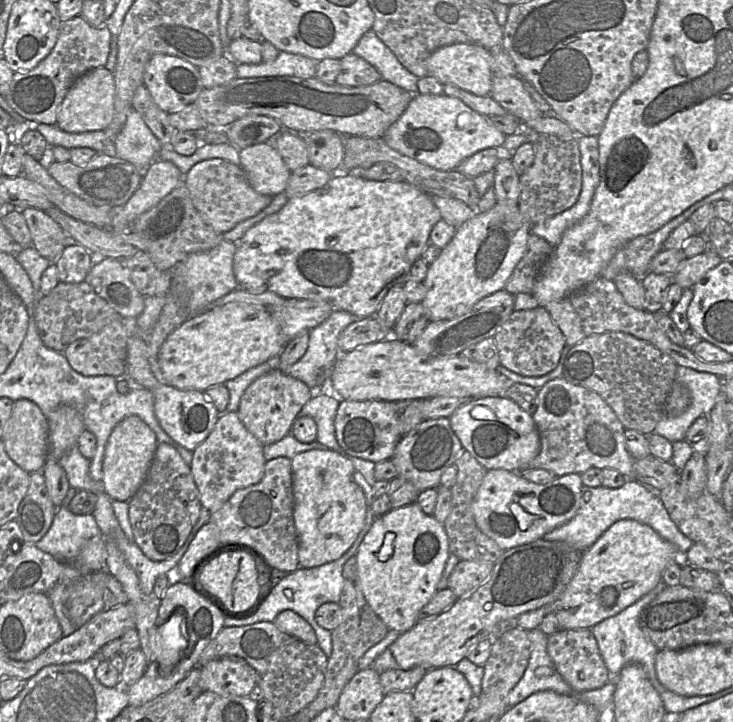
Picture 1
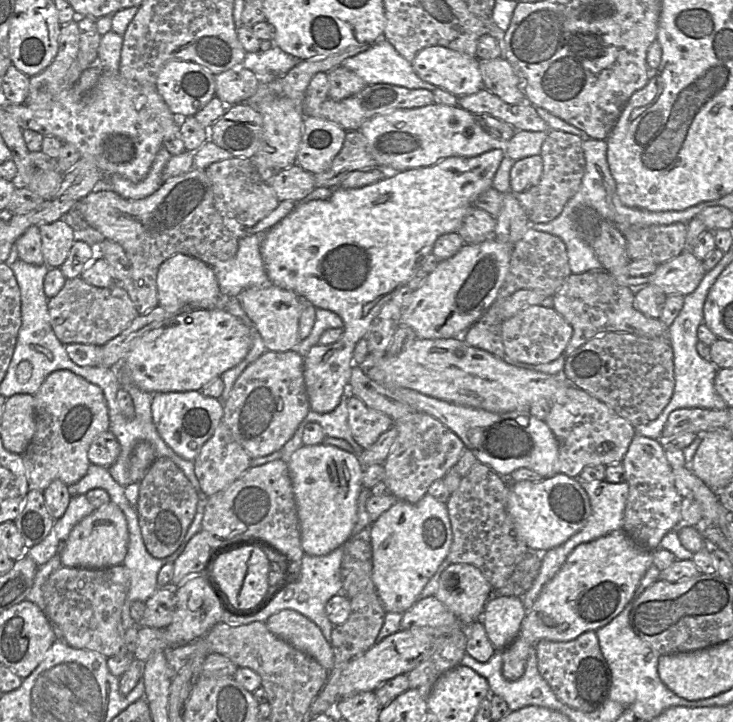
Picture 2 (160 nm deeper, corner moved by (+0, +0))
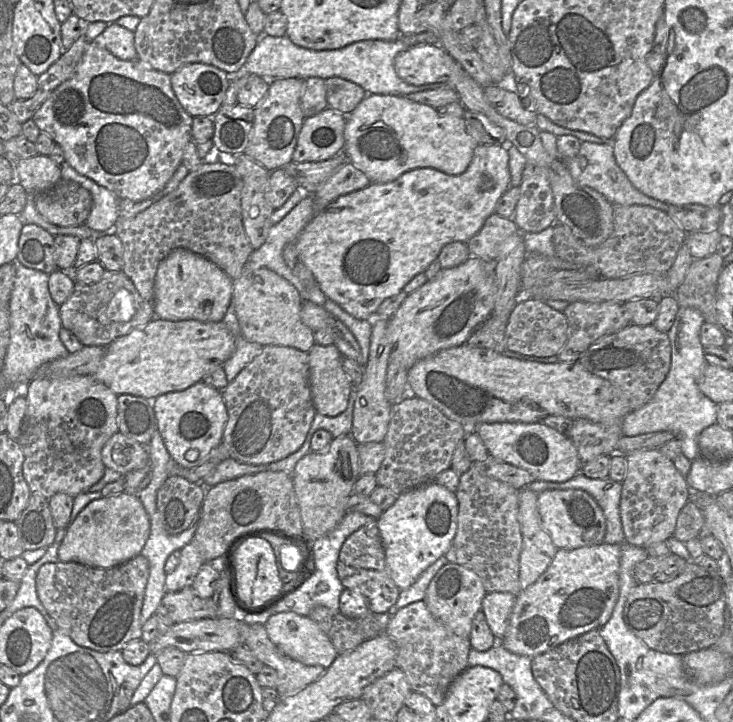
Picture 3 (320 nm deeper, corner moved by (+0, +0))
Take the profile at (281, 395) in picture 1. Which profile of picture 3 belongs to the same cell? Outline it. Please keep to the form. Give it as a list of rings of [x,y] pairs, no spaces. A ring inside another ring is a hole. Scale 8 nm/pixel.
[[[269,345],[263,347],[262,352],[242,369],[231,382],[228,382],[227,386],[222,390],[222,398],[228,414],[228,419],[223,431],[222,444],[227,448],[230,458],[251,465],[269,464],[284,459],[296,452],[303,445],[316,413],[311,398],[308,353],[286,346]]]

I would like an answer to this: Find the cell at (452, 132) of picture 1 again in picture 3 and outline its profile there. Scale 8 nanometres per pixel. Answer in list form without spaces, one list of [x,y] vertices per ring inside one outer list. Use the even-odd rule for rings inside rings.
[[[367,94],[365,98],[357,105],[357,107],[348,116],[346,116],[344,152],[348,160],[367,175],[371,183],[392,182],[405,172],[426,167],[439,170],[449,175],[462,174],[470,165],[474,156],[474,151],[478,145],[480,145],[480,143],[479,138],[476,138],[476,129],[467,125],[467,122],[463,117],[455,117],[449,114],[442,114],[431,106],[414,102],[403,95]]]

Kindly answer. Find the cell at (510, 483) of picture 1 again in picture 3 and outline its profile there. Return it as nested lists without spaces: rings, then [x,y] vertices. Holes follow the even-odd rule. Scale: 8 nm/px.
[[[581,489],[545,490],[538,494],[541,521],[557,549],[576,549],[603,543],[606,521],[594,498]]]

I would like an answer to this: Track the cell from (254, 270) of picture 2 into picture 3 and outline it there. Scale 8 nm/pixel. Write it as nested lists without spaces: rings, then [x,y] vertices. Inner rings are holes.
[[[307,194],[281,221],[276,223],[269,230],[268,236],[259,248],[253,250],[250,254],[245,269],[267,268],[287,281],[289,281],[301,294],[302,300],[308,300],[317,305],[323,306],[328,300],[321,289],[316,285],[310,288],[304,288],[300,280],[292,273],[284,261],[283,252],[285,247],[295,241],[300,232],[314,216],[314,197],[313,194]]]

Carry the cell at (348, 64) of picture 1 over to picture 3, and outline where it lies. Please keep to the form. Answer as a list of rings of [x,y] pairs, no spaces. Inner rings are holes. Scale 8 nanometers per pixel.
[[[330,77],[325,83],[328,108],[342,115],[349,115],[367,95],[361,86],[341,77]]]

